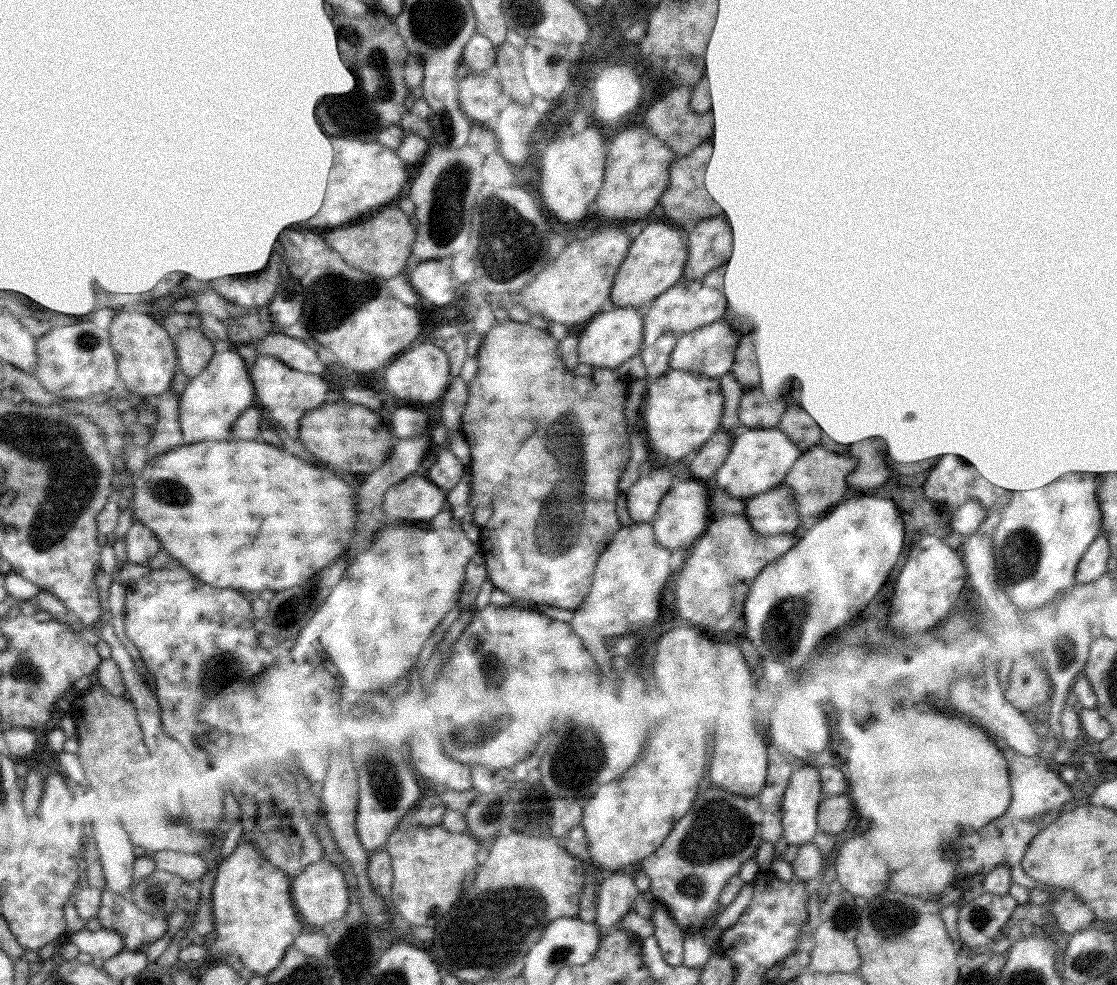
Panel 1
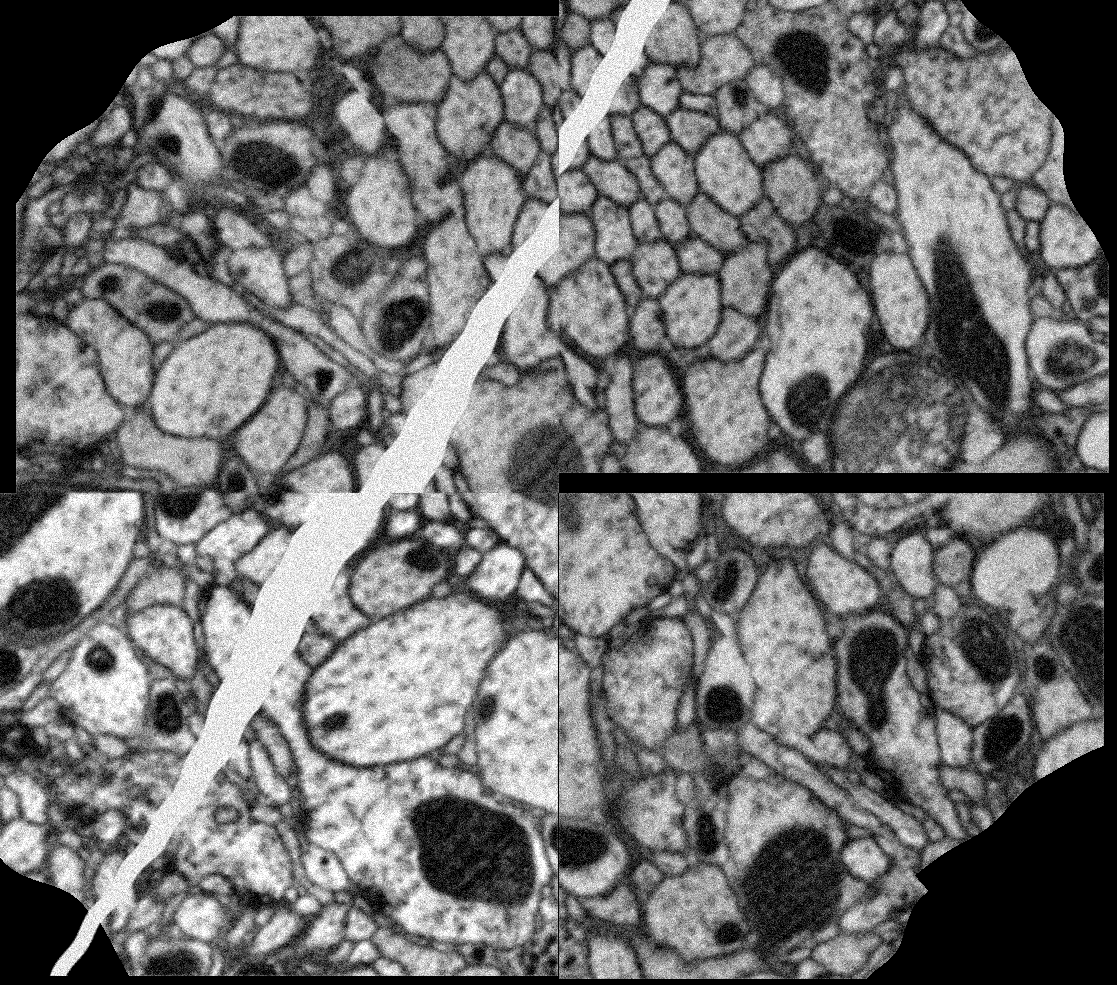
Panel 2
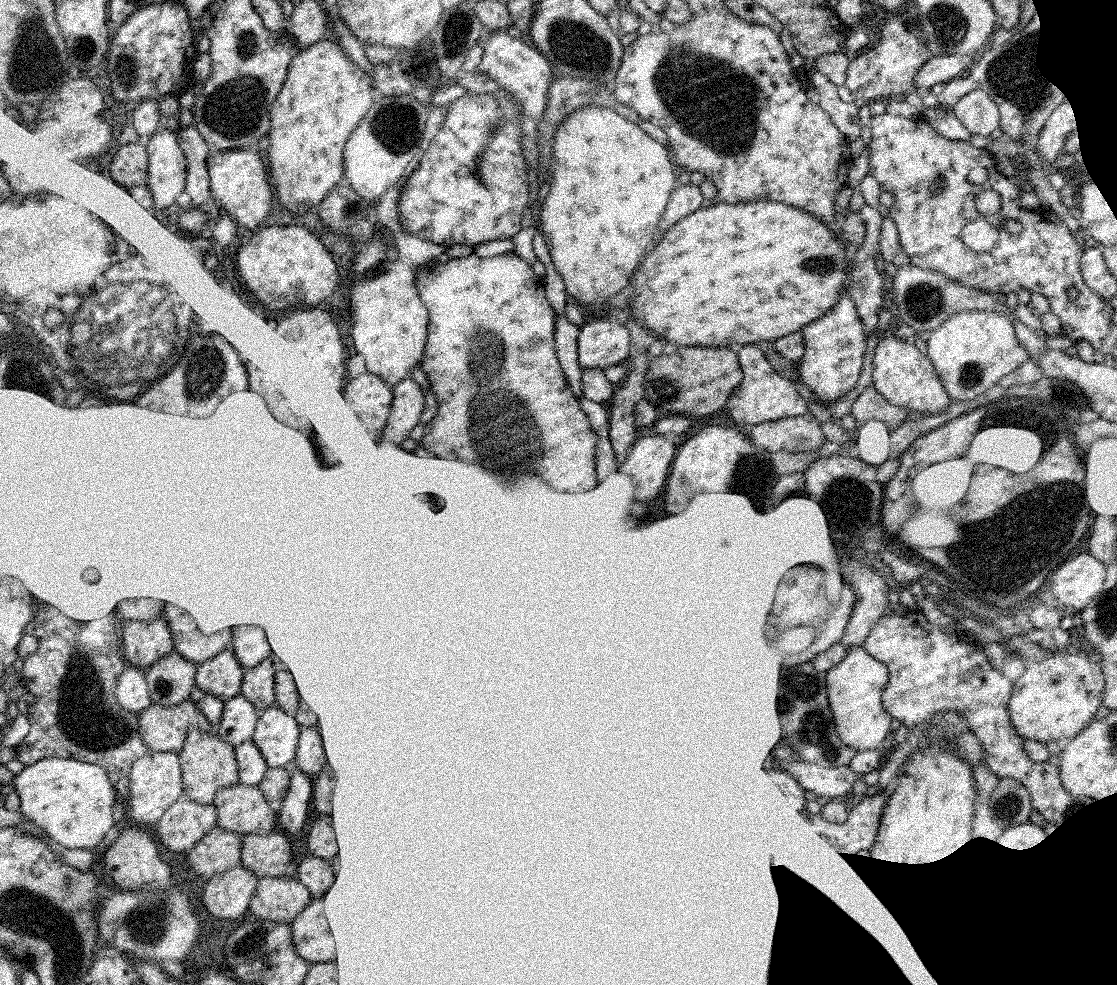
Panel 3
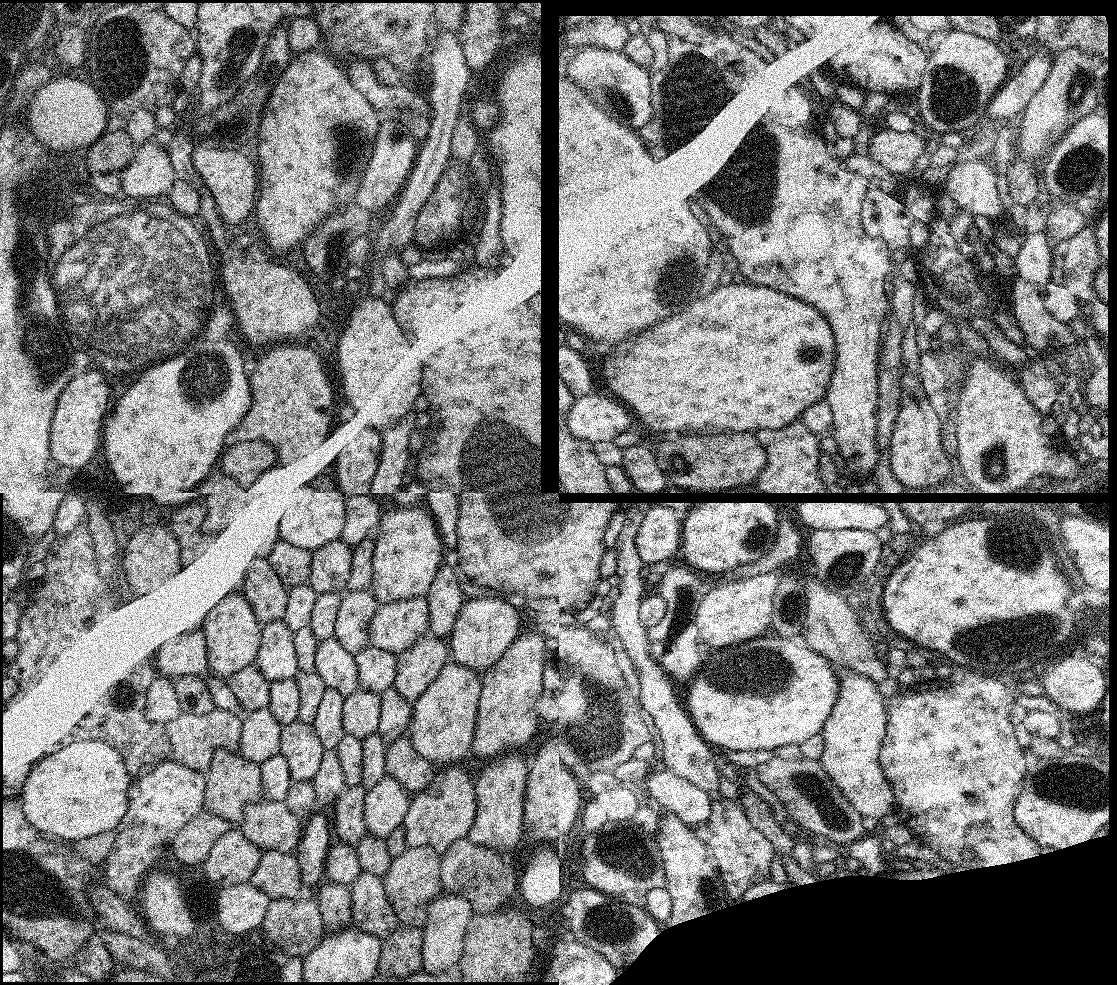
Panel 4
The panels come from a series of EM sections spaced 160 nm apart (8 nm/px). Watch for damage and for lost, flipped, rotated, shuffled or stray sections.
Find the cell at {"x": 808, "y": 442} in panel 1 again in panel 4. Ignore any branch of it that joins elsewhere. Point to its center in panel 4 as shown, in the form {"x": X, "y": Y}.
{"x": 291, "y": 566}

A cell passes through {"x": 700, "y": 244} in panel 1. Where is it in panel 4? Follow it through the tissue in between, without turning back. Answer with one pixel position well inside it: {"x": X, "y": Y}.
{"x": 401, "y": 762}

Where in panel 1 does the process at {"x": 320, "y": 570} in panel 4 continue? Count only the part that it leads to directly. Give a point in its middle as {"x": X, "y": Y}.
{"x": 760, "y": 408}

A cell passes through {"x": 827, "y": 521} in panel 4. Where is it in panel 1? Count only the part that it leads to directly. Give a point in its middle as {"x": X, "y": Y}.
{"x": 299, "y": 356}

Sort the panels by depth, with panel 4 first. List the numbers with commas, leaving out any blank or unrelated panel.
4, 2, 3, 1

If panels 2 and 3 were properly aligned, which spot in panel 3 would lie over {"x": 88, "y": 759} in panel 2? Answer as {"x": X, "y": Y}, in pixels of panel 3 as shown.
{"x": 1018, "y": 284}

